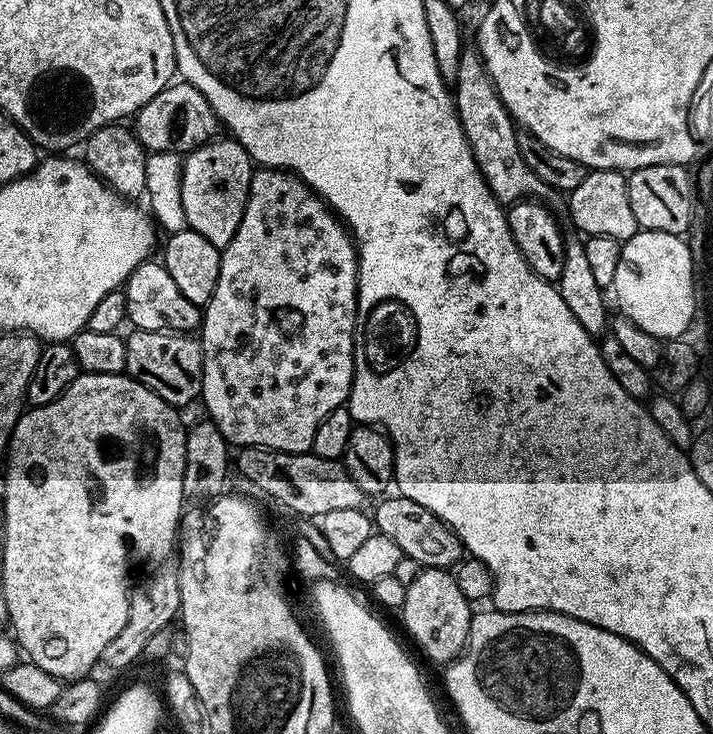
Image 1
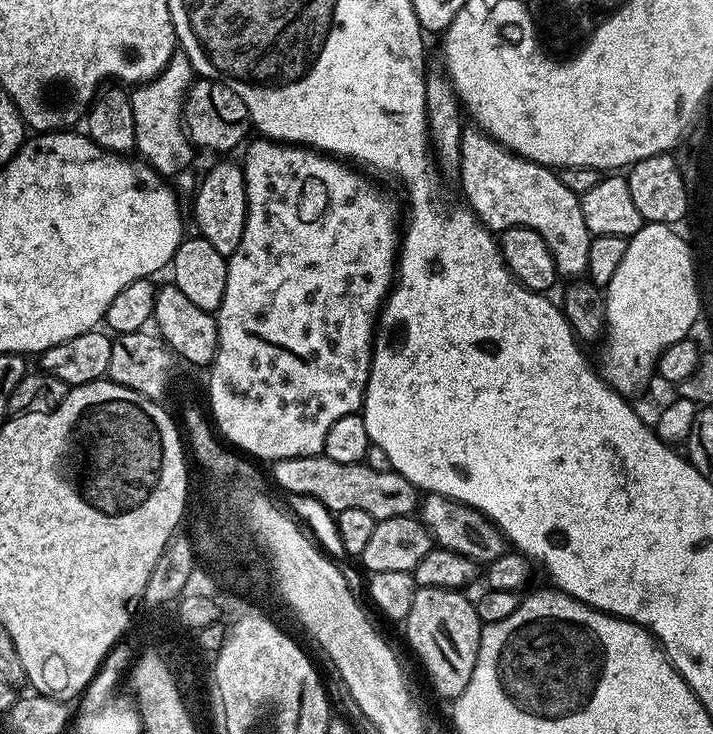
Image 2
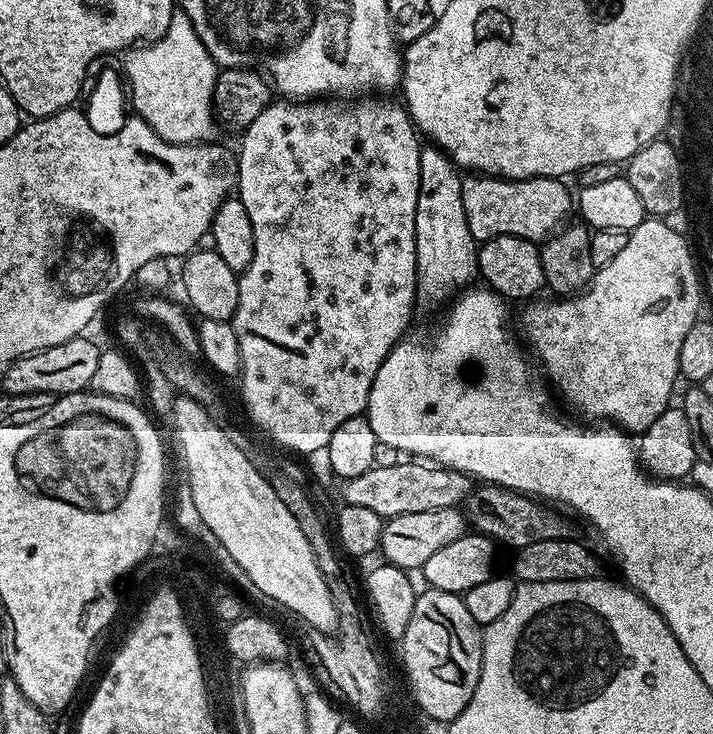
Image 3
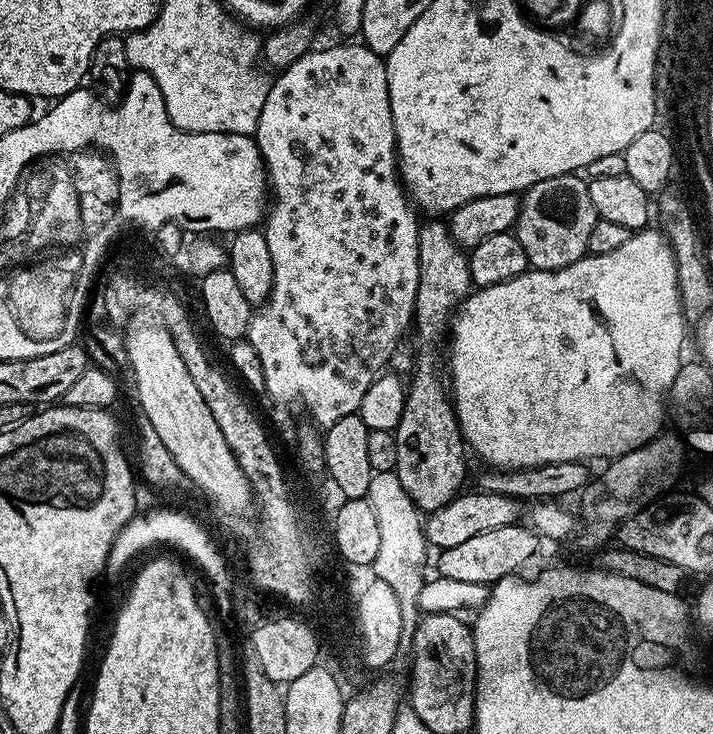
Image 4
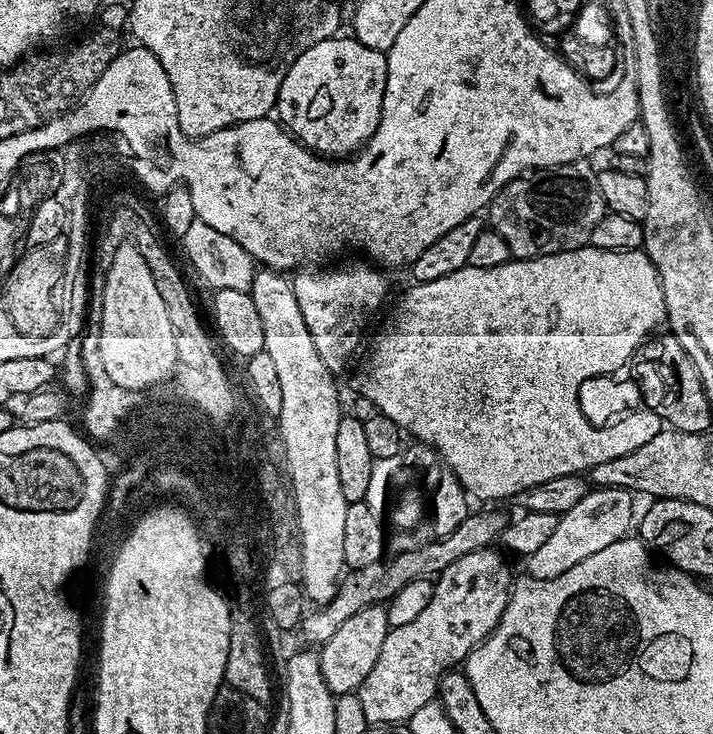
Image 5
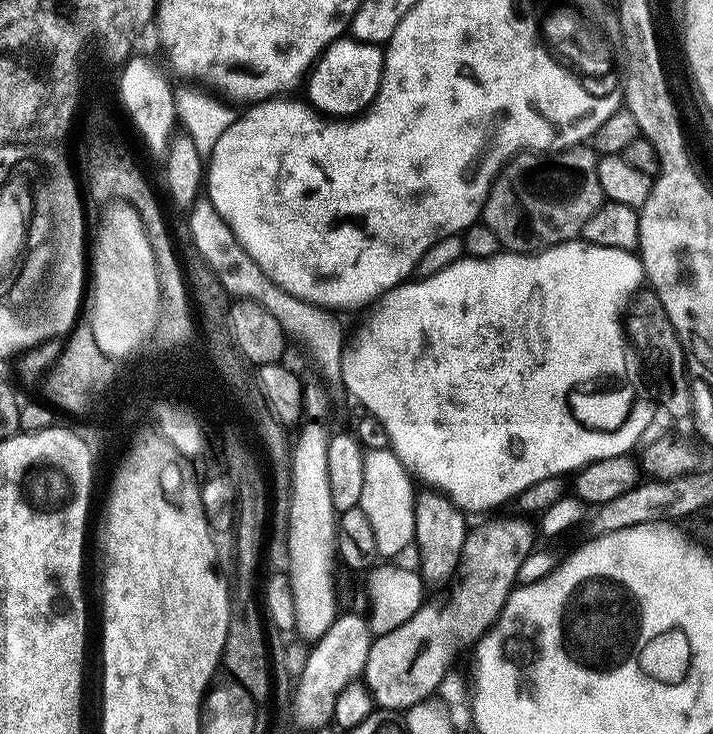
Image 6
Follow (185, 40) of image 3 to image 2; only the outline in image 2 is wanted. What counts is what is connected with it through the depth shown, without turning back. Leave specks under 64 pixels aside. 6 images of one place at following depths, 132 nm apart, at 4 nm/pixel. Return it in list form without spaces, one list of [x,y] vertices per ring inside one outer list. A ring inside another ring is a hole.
[[[173,54],[168,65],[154,77],[139,86],[133,87],[130,97],[136,131],[135,151],[139,159],[149,164],[161,177],[172,178],[192,160],[194,145],[184,130],[184,100],[192,86],[194,73],[190,62],[183,54]]]

